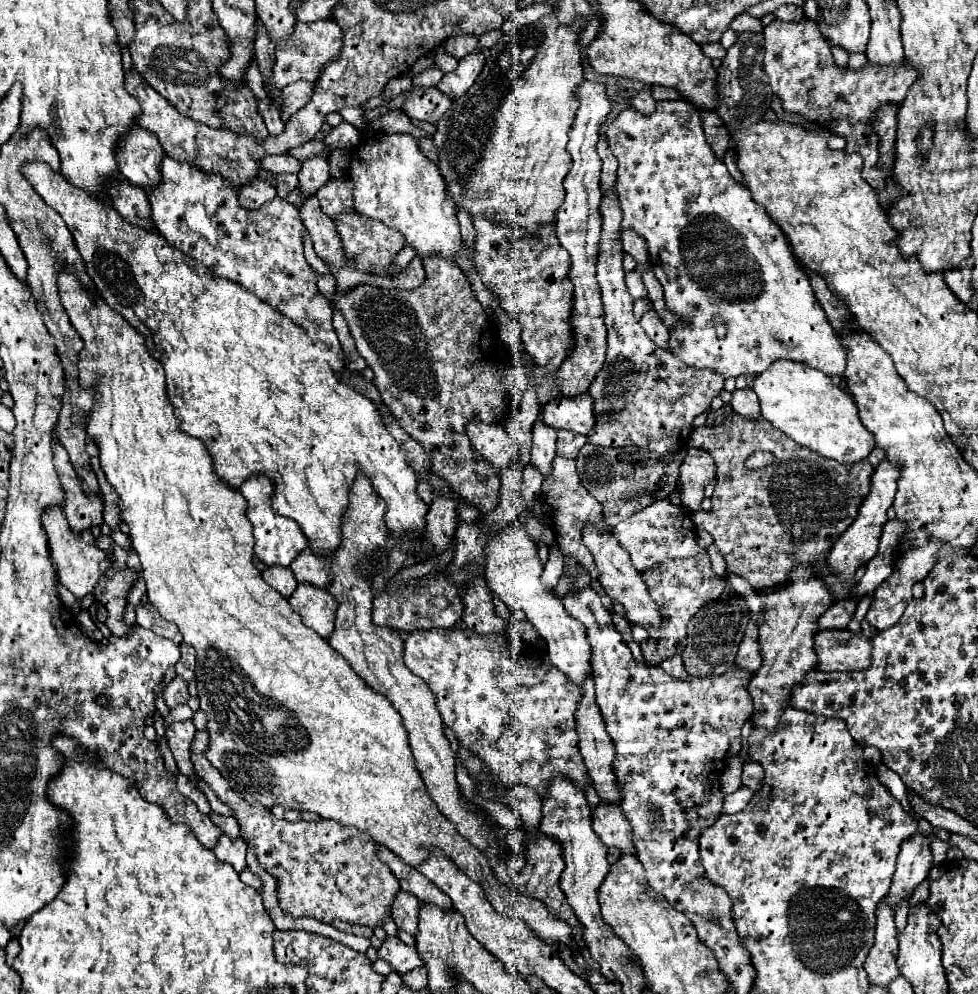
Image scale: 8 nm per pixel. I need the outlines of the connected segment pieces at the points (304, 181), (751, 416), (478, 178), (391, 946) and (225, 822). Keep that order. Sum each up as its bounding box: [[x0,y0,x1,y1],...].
[[298,156,330,200],[732,388,760,420],[432,14,584,234],[378,936,422,974],[210,814,240,840]]

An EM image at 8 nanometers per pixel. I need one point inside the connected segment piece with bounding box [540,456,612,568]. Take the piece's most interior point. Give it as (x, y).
(572, 508)

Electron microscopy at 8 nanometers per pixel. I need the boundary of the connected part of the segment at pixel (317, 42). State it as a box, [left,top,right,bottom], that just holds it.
[270,20,342,88]

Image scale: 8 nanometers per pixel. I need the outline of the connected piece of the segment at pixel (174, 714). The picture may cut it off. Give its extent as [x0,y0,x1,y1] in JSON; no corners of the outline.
[165,704,194,727]

